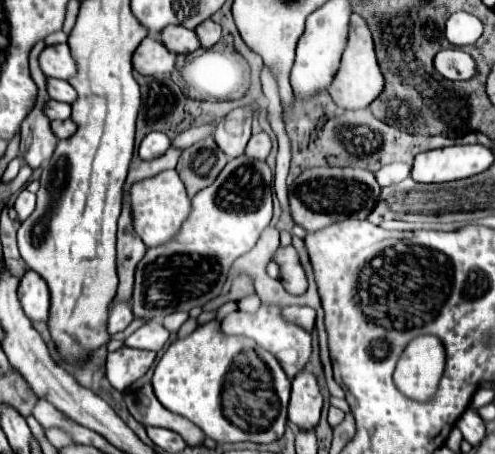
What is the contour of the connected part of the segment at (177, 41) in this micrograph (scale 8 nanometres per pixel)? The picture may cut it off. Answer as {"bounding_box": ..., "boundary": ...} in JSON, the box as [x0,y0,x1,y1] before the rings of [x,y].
{"bounding_box":[162,26,200,50],"boundary":[[[168,26],[162,32],[164,46],[172,50],[200,50],[200,40],[196,38],[194,30],[188,30],[184,26]]]}

